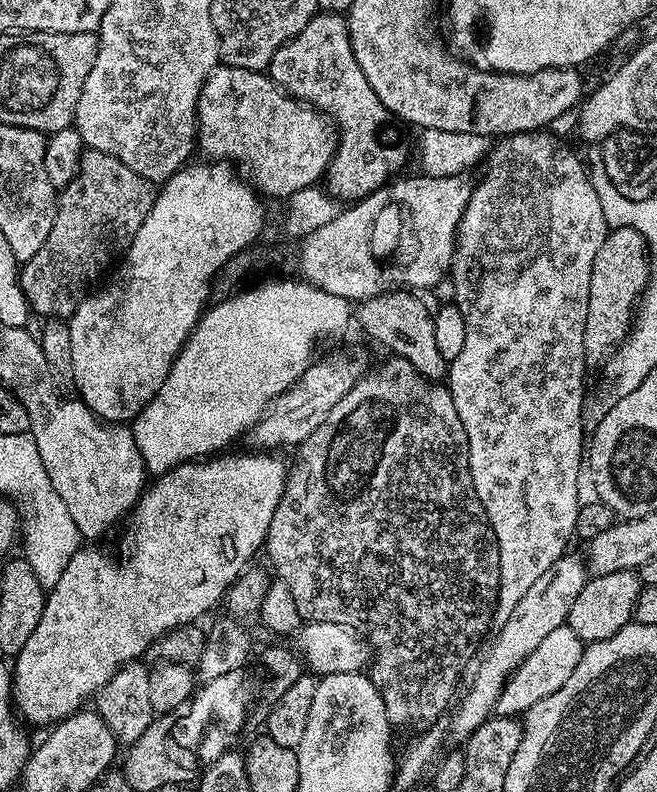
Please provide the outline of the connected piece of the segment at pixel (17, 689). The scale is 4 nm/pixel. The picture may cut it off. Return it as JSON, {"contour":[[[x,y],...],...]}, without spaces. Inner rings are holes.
{"contour":[[[249,450],[250,452],[244,453],[242,456],[224,456],[228,454],[220,454],[215,458],[201,458],[195,462],[189,462],[187,464],[180,464],[177,468],[171,468],[169,472],[165,472],[163,476],[157,476],[155,479],[151,481],[145,487],[144,492],[140,496],[140,501],[135,506],[134,511],[131,513],[130,521],[132,520],[132,544],[128,544],[124,548],[124,561],[121,562],[120,565],[117,566],[114,561],[112,561],[112,556],[108,552],[103,552],[102,549],[96,548],[100,546],[81,546],[77,552],[74,554],[72,558],[70,558],[70,562],[66,565],[66,570],[63,571],[62,576],[58,580],[57,584],[51,588],[51,590],[47,593],[44,609],[42,610],[42,618],[38,622],[38,626],[34,626],[34,634],[30,634],[30,639],[26,642],[26,646],[22,646],[22,650],[18,655],[14,657],[14,671],[12,673],[12,698],[14,701],[14,708],[17,713],[21,717],[24,716],[29,720],[32,724],[48,724],[47,726],[55,726],[60,723],[60,721],[65,720],[68,716],[72,716],[74,713],[81,711],[85,707],[84,704],[93,699],[96,693],[100,688],[106,686],[108,682],[112,679],[112,676],[115,675],[120,668],[124,667],[124,665],[132,662],[139,661],[141,657],[143,657],[146,653],[149,645],[154,643],[159,637],[168,633],[170,630],[174,630],[177,627],[184,626],[186,624],[195,623],[199,621],[200,616],[204,615],[208,610],[212,609],[220,600],[227,595],[229,588],[234,585],[238,579],[238,577],[249,567],[248,564],[252,560],[252,555],[255,554],[256,551],[263,549],[265,547],[268,531],[270,530],[270,518],[274,518],[274,510],[278,510],[278,502],[282,498],[282,494],[284,493],[284,483],[288,481],[289,469],[287,467],[283,468],[282,465],[279,464],[278,461],[275,460],[275,455],[269,454],[267,451],[263,450]]]}

